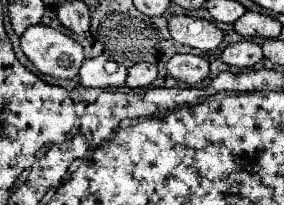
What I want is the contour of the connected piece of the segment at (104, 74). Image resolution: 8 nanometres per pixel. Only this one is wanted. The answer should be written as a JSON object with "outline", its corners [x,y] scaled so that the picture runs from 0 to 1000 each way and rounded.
{"outline":[[[363,268],[299,288],[278,337],[278,395],[292,424],[433,424],[447,337],[433,317],[412,317],[405,346],[377,337],[377,288]]]}

